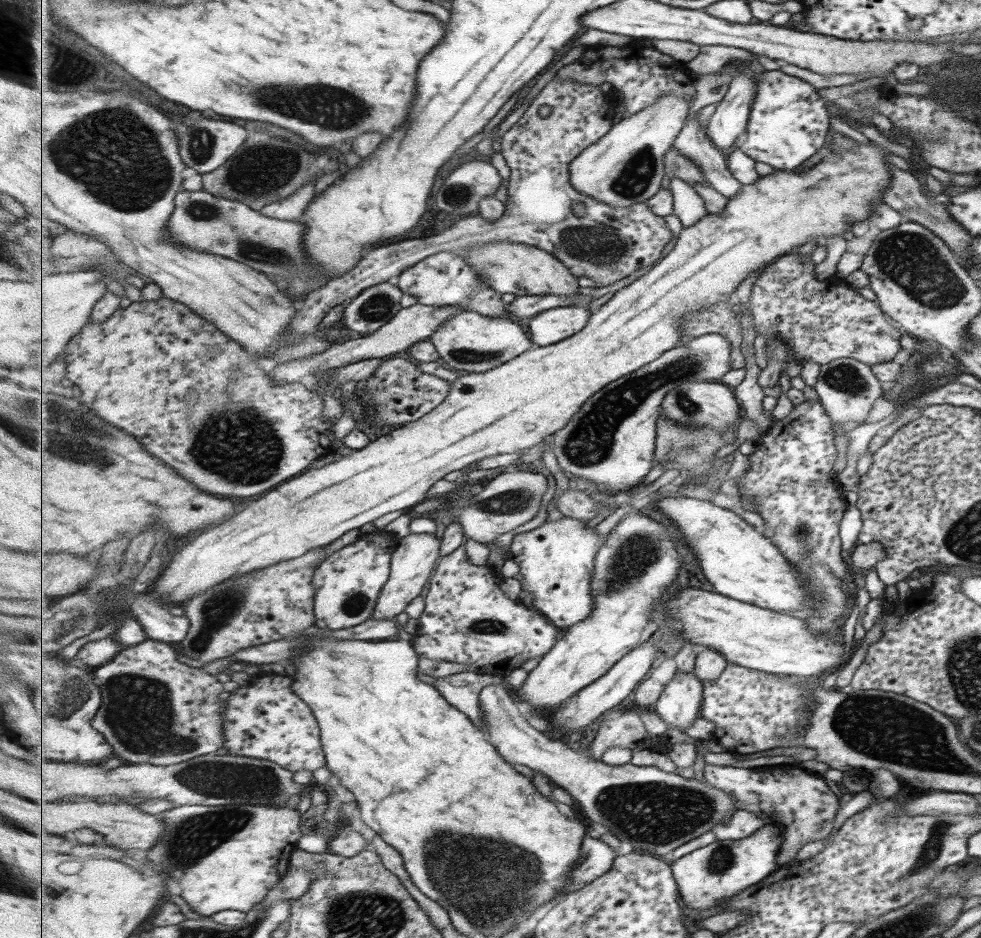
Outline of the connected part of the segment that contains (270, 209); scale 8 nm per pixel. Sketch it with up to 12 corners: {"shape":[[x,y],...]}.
{"shape":[[314,182],[260,211],[277,220],[297,221],[315,198]]}

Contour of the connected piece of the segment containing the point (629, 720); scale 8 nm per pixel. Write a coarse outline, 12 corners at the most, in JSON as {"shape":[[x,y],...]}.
{"shape":[[617,712],[601,722],[588,754],[641,747],[648,733],[639,713]]}

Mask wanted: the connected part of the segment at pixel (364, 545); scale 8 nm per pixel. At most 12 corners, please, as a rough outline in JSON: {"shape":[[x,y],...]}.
{"shape":[[369,533],[315,571],[321,628],[373,619],[399,538]]}

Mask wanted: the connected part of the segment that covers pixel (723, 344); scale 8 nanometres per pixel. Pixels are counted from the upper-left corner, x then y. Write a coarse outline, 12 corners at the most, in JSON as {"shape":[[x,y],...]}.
{"shape":[[706,334],[608,384],[553,436],[558,466],[621,492],[656,465],[662,405],[721,382]]}

